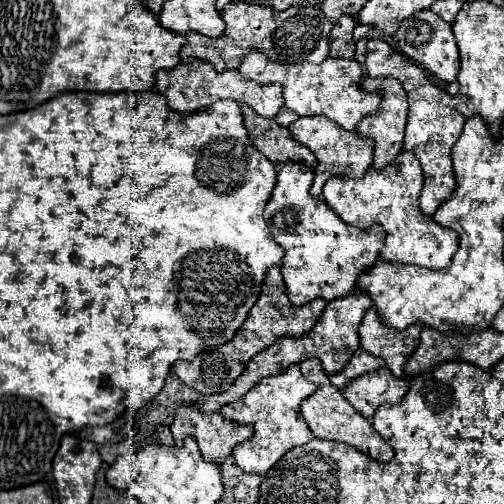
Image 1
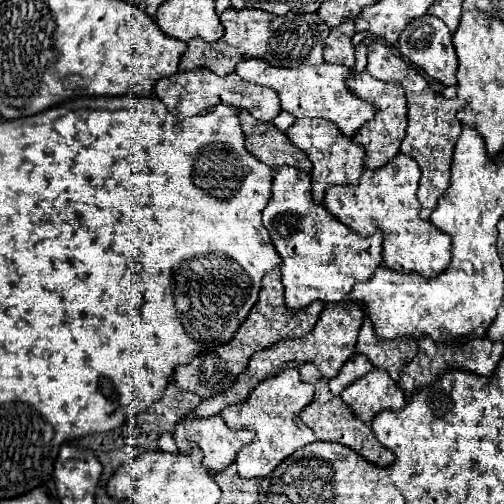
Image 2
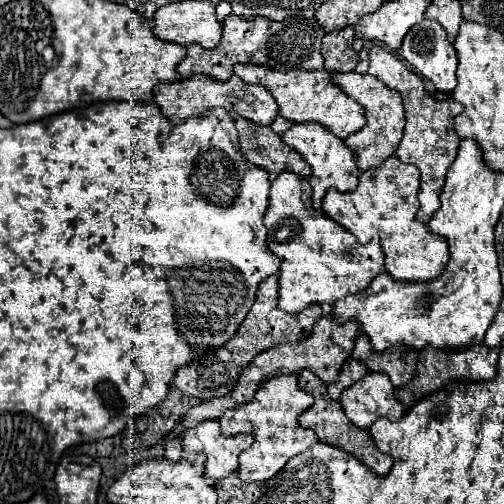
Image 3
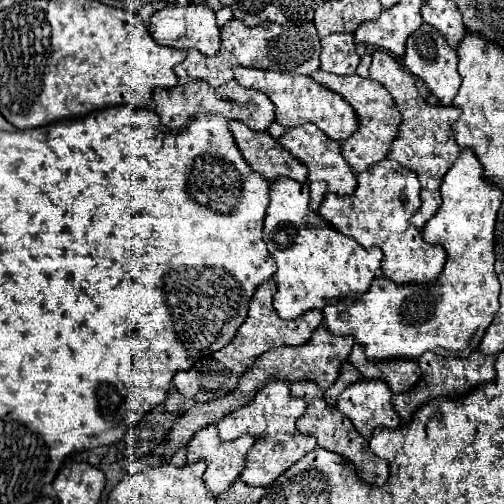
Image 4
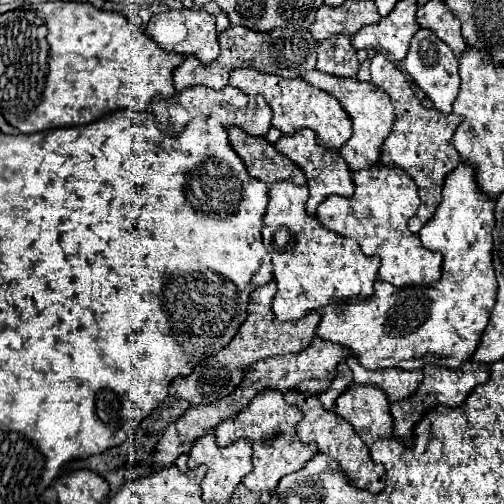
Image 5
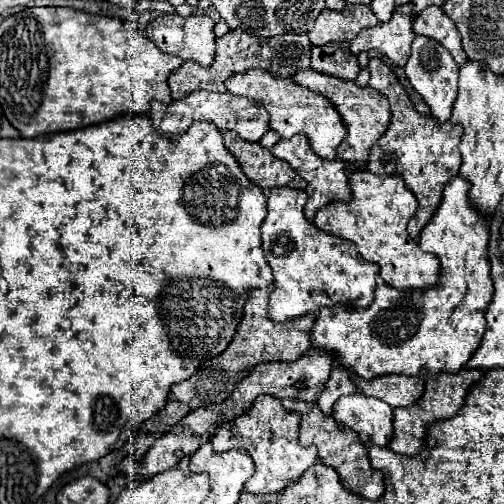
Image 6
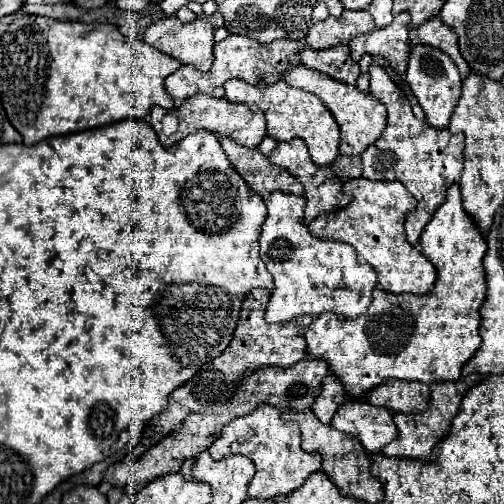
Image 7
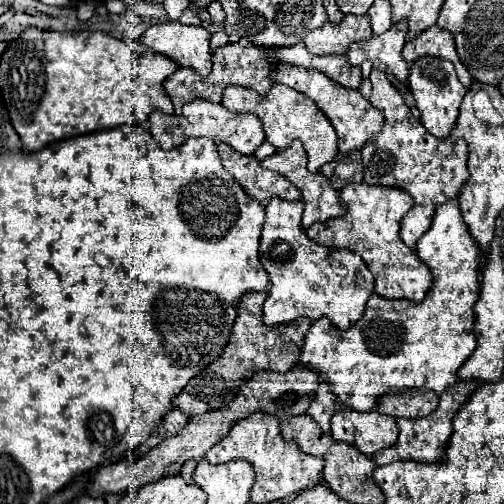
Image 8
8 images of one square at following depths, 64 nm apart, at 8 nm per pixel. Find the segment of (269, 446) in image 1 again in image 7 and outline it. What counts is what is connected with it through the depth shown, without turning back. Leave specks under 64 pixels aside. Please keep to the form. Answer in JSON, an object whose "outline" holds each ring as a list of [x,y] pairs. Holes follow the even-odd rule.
{"outline":[[[260,404],[248,416],[236,418],[228,426],[224,426],[220,438],[208,448],[208,452],[214,460],[222,460],[230,454],[248,456],[256,466],[256,474],[252,478],[252,484],[248,486],[248,494],[260,500],[286,496],[286,492],[294,492],[296,488],[300,488],[312,472],[322,470],[320,456],[316,452],[304,452],[300,448],[298,424],[284,422],[280,410],[270,404]]]}

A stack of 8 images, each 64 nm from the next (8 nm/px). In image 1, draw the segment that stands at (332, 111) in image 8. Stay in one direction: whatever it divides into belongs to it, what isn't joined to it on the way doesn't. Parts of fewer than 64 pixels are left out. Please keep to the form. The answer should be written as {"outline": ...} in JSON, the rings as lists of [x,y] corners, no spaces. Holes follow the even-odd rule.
{"outline":[[[364,76],[360,86],[368,92],[376,92],[376,88],[382,92],[382,102],[380,102],[380,108],[378,108],[376,116],[364,118],[356,128],[362,138],[374,140],[374,156],[372,156],[370,166],[380,170],[386,164],[390,164],[402,152],[402,140],[404,140],[404,128],[406,128],[406,116],[408,116],[408,100],[406,100],[406,92],[404,92],[400,80],[396,80],[396,78],[370,78],[370,76]]]}

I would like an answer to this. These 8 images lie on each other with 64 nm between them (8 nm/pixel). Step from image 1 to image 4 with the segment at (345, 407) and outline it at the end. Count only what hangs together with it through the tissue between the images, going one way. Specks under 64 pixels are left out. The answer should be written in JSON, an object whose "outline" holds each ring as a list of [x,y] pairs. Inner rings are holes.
{"outline":[[[294,382],[290,386],[290,394],[294,398],[302,398],[308,406],[306,406],[306,412],[304,416],[296,422],[296,428],[300,434],[304,436],[314,436],[318,440],[318,446],[324,448],[324,450],[330,450],[330,452],[336,452],[340,454],[344,460],[348,460],[358,476],[366,482],[366,484],[374,484],[374,486],[382,486],[386,480],[388,480],[388,462],[374,456],[368,448],[368,440],[364,440],[356,428],[350,424],[350,420],[332,404],[326,404],[324,402],[324,392],[314,384],[314,382]]]}

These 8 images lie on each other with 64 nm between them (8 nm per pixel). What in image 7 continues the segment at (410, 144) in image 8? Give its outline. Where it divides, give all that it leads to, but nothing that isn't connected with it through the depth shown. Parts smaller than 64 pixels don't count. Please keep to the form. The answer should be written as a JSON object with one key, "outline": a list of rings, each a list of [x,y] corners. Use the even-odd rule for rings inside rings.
{"outline":[[[372,62],[370,66],[370,94],[382,102],[388,110],[388,124],[384,134],[362,152],[364,178],[402,182],[416,198],[416,212],[410,212],[404,222],[406,238],[412,246],[418,246],[420,232],[430,222],[436,208],[444,202],[446,190],[460,182],[464,168],[464,134],[450,134],[450,130],[430,128],[424,120],[412,114],[412,108],[404,92],[390,80],[386,70]]]}

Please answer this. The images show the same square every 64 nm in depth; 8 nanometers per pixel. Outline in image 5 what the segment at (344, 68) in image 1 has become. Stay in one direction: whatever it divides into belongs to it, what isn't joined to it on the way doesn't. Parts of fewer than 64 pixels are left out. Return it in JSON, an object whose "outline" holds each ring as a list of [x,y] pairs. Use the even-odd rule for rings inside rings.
{"outline":[[[236,68],[236,70],[232,70],[228,84],[234,88],[240,88],[248,96],[262,94],[264,100],[268,102],[272,114],[274,114],[272,126],[278,128],[286,136],[294,134],[296,130],[310,128],[316,134],[316,138],[320,140],[320,144],[328,150],[334,150],[334,152],[352,136],[350,116],[344,114],[342,106],[330,94],[312,88],[302,78],[286,80],[286,78],[264,74],[264,72],[252,70],[252,68]]]}

